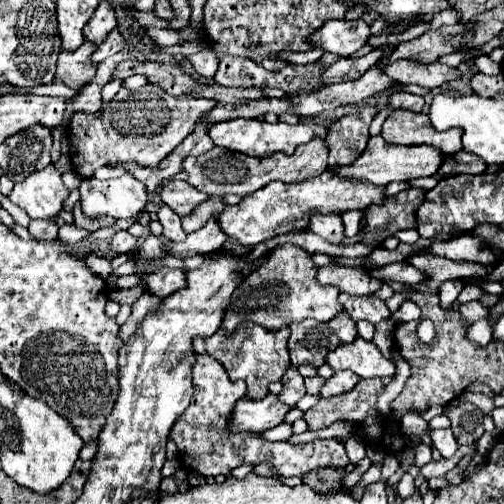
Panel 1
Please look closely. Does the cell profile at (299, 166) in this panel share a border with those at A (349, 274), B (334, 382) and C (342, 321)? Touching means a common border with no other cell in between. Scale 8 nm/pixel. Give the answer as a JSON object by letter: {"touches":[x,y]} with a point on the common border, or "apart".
{"A":"apart","B":"apart","C":"apart"}

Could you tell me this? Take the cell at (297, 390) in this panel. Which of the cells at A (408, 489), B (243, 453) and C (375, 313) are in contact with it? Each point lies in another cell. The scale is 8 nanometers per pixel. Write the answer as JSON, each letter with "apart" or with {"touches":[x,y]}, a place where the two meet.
{"A":"apart","B":"apart","C":"apart"}

